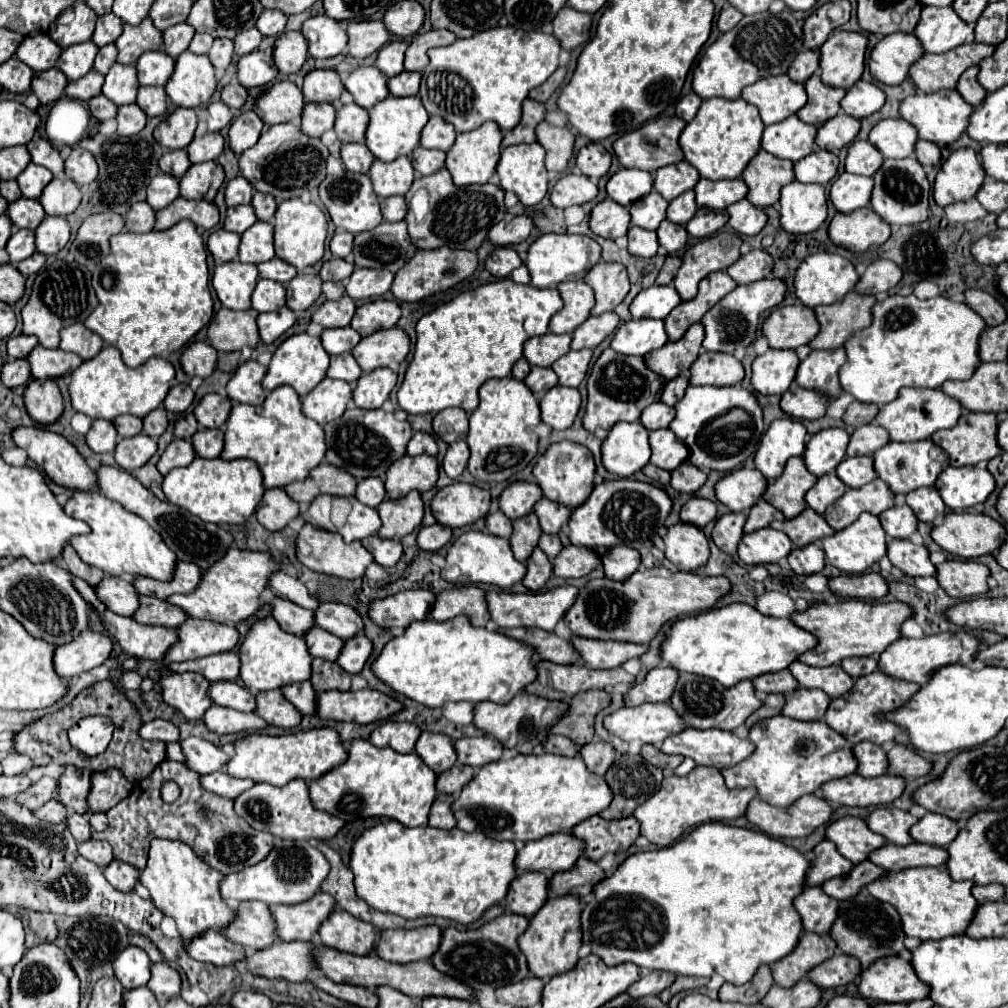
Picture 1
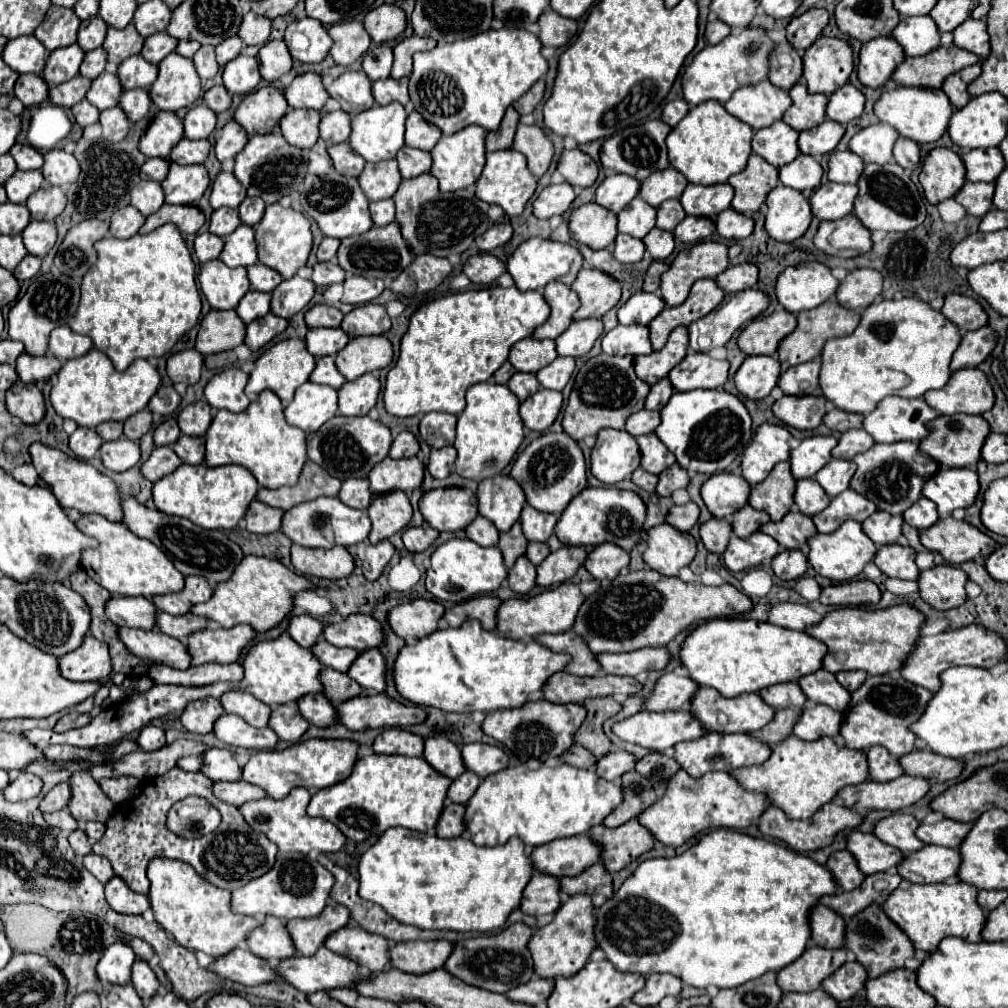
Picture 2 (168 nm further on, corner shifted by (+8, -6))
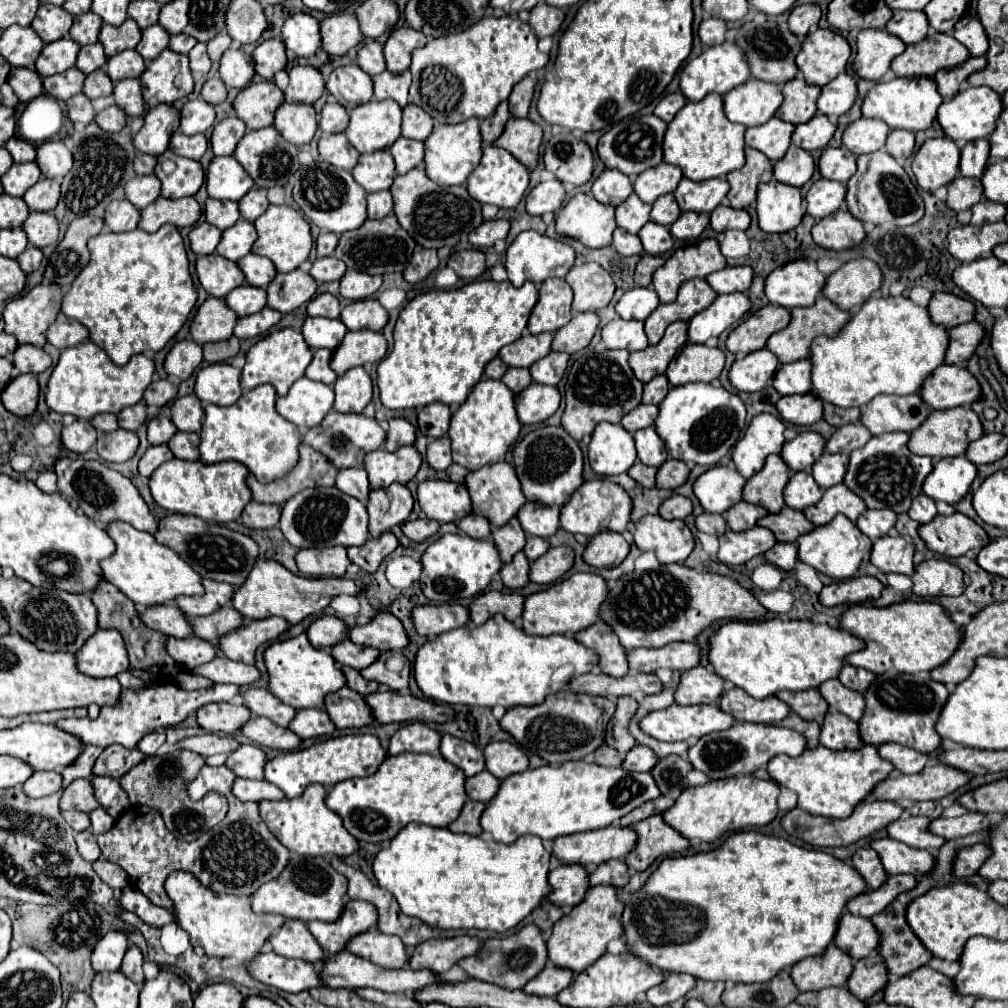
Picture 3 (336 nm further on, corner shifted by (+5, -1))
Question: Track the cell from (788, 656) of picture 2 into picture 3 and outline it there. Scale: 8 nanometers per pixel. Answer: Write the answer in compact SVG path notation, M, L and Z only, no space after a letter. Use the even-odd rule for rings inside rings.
M781 617L757 623L729 621L711 637L709 661L725 681L745 689L755 699L765 699L785 689L817 689L823 681L837 679L845 665L845 657L863 647L863 639L825 623Z

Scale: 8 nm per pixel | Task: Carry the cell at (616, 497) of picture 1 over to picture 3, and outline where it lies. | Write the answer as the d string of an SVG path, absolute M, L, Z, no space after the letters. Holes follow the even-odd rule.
M593 479L593 481L585 481L573 493L573 497L561 507L561 527L573 535L581 533L585 537L593 537L605 529L623 533L627 529L629 515L631 515L629 495L617 483L611 483L607 479Z

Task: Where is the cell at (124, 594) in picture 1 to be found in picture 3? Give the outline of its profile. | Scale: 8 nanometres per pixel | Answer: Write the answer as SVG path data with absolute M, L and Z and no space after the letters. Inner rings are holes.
M165 603L157 605L153 609L141 611L141 619L155 631L165 633L167 637L191 637L193 627L189 623L189 617L175 605L175 603Z

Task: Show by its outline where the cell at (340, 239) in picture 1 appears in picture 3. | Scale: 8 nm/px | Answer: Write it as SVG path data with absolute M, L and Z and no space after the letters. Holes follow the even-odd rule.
M321 233L317 237L317 243L315 243L315 249L317 249L317 257L327 257L327 255L333 255L335 247L337 247L337 235L333 233Z

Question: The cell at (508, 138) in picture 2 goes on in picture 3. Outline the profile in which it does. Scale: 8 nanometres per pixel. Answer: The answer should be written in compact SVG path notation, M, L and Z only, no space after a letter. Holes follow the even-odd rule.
M501 101L501 105L497 105L493 117L485 117L485 119L481 121L481 137L483 137L483 141L485 141L487 145L493 143L493 141L503 133L505 123L507 123L509 117L511 117L511 115L509 115L507 101Z

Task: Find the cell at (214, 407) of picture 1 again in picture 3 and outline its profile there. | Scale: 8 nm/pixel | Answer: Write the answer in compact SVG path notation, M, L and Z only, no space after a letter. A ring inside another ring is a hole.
M197 395L177 397L171 405L171 421L179 431L195 431L199 433L203 419L203 405Z

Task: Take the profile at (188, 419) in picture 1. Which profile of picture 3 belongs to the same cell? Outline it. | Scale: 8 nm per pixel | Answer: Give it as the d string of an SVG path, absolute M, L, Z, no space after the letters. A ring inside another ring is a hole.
M159 415L155 419L149 421L147 425L147 439L151 445L161 445L167 443L173 435L177 433L177 427L173 425L173 421L165 415Z

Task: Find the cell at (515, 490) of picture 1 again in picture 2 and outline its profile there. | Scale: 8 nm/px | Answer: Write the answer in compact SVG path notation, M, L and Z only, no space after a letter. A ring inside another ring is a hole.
M496 476L478 484L478 512L500 532L510 530L520 518L524 502L526 494L512 476Z

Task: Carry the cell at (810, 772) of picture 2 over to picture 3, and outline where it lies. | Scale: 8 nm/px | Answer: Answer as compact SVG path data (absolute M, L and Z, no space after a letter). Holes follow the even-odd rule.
M865 745L857 751L833 751L827 747L817 747L805 751L801 757L777 755L767 765L769 775L781 785L797 793L797 807L813 815L845 819L853 809L871 795L877 783L885 781L893 771L893 763L879 757L873 745Z

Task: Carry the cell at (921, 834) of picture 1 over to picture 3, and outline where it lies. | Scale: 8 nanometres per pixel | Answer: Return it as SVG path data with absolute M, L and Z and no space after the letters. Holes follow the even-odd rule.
M965 813L961 817L955 817L955 819L935 819L931 821L929 829L931 833L943 837L943 839L957 839L957 837L965 837L965 835L971 835L971 833L977 833L977 831L987 831L991 827L989 823L989 817L987 815L981 815L981 813Z

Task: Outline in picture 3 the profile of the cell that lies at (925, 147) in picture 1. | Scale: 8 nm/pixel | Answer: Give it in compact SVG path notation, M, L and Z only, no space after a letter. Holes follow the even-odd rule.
M889 131L885 147L887 147L887 153L891 153L899 163L903 163L913 153L915 135L909 131Z

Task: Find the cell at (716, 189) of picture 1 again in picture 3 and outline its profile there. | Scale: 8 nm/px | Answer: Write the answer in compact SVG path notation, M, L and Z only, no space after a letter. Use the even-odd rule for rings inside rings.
M687 177L675 189L675 201L681 211L697 211L697 213L711 213L725 195L729 193L727 179L705 179L705 181L691 181Z

